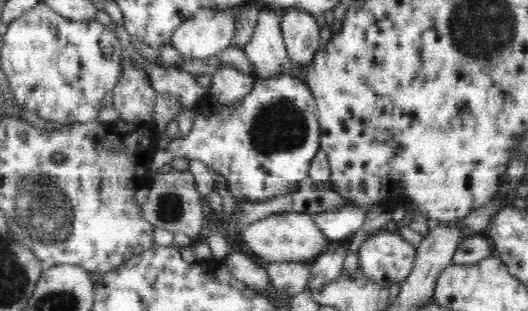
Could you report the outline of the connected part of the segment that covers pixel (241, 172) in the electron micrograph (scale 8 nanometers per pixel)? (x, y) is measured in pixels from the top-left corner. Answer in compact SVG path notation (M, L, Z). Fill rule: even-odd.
M280 73L267 79L255 79L252 90L233 105L192 110L196 112L196 124L192 125L192 130L188 135L175 139L173 146L157 149L156 154L152 155L152 162L149 162L149 168L158 170L176 157L201 160L210 171L215 170L224 176L224 184L236 200L261 201L296 192L299 189L298 182L309 175L312 159L320 150L320 123L316 101L308 83L302 81L302 78Z

